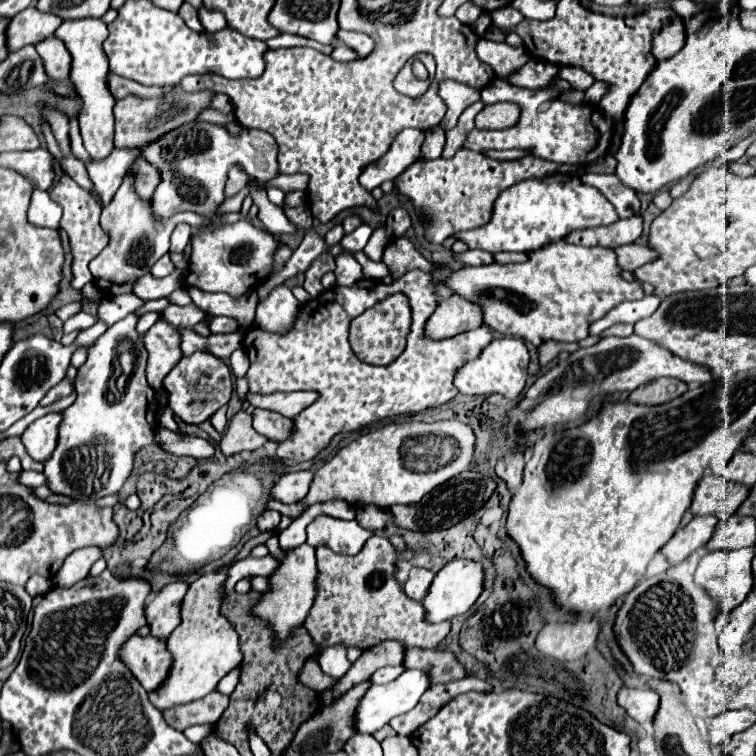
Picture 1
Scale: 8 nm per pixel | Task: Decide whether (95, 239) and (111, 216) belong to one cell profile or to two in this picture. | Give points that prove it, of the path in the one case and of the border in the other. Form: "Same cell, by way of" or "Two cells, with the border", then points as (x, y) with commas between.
Two cells, with the border (93, 282), (94, 278), (89, 270), (89, 264), (91, 260), (94, 260), (107, 247), (109, 241), (109, 237), (102, 231), (100, 225), (102, 207)

